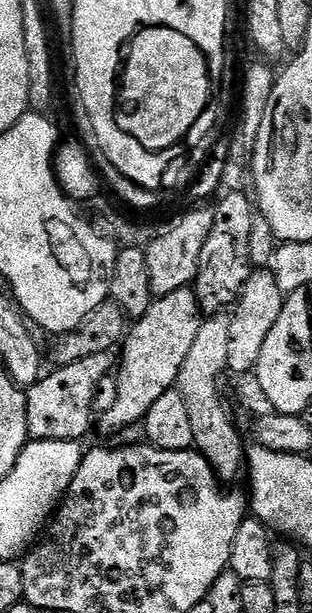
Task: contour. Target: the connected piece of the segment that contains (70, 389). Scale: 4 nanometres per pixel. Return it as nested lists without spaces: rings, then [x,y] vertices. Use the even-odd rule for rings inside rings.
[[[94,353],[94,357],[79,359],[65,367],[57,366],[56,371],[49,370],[39,383],[31,384],[28,391],[29,436],[33,440],[83,440],[83,435],[94,427],[92,406],[96,403],[100,382],[112,371],[112,358],[109,353]]]

